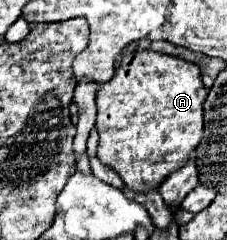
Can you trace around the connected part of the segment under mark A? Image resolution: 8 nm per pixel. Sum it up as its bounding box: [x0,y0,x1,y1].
[97,50,207,192]

